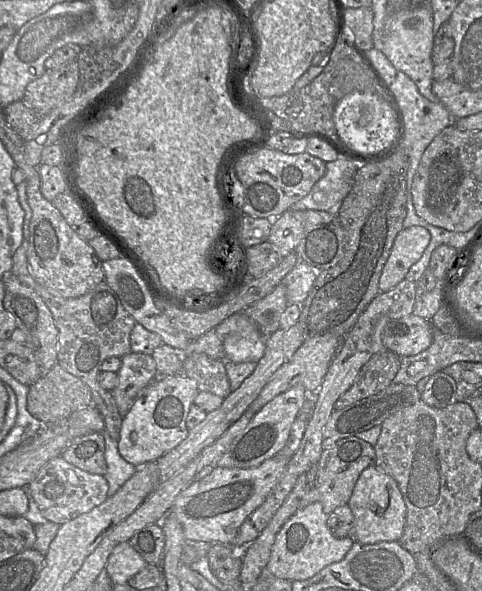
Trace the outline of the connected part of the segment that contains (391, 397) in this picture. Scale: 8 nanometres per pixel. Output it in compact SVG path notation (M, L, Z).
M391 383L376 395L364 398L341 410L334 410L323 429L323 449L330 448L336 441L354 436L360 432L381 425L388 417L397 411L421 400L421 393L416 386Z

